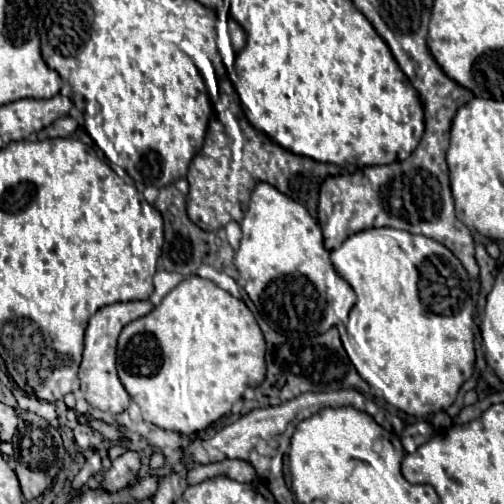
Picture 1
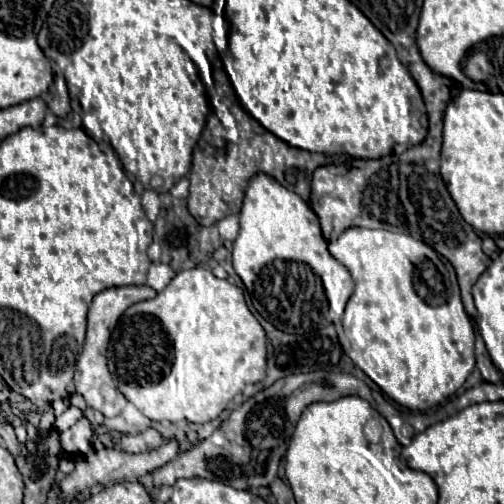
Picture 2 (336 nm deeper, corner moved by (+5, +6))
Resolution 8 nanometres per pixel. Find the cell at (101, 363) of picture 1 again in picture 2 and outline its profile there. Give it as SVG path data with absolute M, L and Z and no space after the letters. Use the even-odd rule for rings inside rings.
M147 284L143 286L121 286L121 288L107 288L103 292L99 292L93 302L89 306L89 316L87 316L87 340L85 340L85 346L83 346L83 352L77 360L77 370L75 370L75 386L77 386L77 394L81 394L85 398L85 402L103 412L103 416L107 418L113 418L117 414L123 412L123 408L127 406L127 398L115 388L113 384L113 378L109 374L107 358L105 358L105 352L107 352L107 346L109 346L109 338L111 338L111 332L113 328L117 326L119 322L119 316L135 302L141 302L141 300L147 300L147 298L155 298L155 290Z

